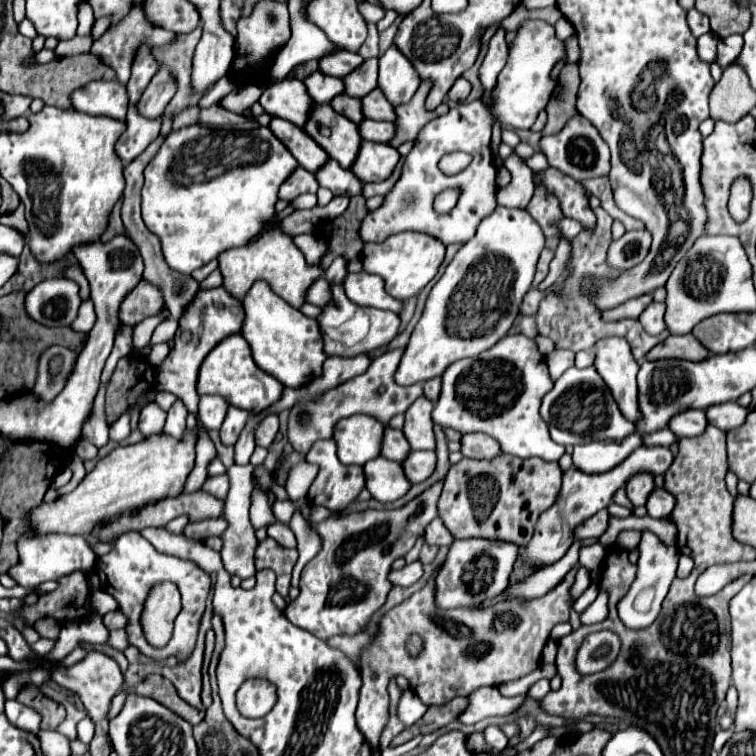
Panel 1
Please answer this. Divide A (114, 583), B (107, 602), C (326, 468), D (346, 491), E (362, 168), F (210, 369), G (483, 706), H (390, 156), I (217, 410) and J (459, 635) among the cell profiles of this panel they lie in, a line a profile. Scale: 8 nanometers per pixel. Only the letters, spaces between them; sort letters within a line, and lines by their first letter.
A
B
C D
E H
F
G
I
J

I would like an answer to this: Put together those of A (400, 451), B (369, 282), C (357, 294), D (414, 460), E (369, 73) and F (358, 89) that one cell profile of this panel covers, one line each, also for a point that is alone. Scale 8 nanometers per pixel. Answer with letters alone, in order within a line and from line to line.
A
B C
D
E F

